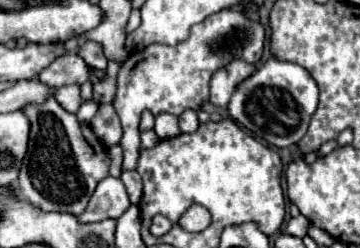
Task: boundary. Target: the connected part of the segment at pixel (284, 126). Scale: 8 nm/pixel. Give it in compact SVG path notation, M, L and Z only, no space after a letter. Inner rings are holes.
M268 59L262 63L252 77L248 77L230 99L230 117L264 139L272 147L290 147L298 143L310 125L314 111L318 109L318 85L310 79L310 73L296 63Z

